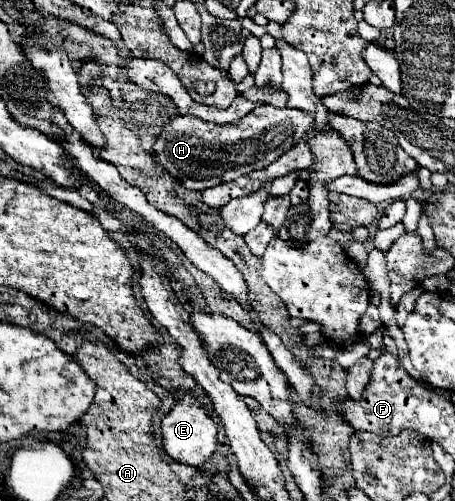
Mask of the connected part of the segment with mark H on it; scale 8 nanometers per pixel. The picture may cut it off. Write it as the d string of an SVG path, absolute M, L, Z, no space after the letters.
M271 104L259 106L253 112L249 112L245 118L231 124L211 124L205 120L197 120L193 116L177 116L159 134L153 152L157 160L163 164L163 168L171 172L175 178L179 178L185 184L185 188L207 190L211 186L231 182L239 176L249 176L255 170L267 168L271 162L275 162L279 156L291 150L293 144L297 144L303 138L303 132L307 132L309 126L311 126L311 116L303 116L303 112L295 112L295 108L275 108Z

